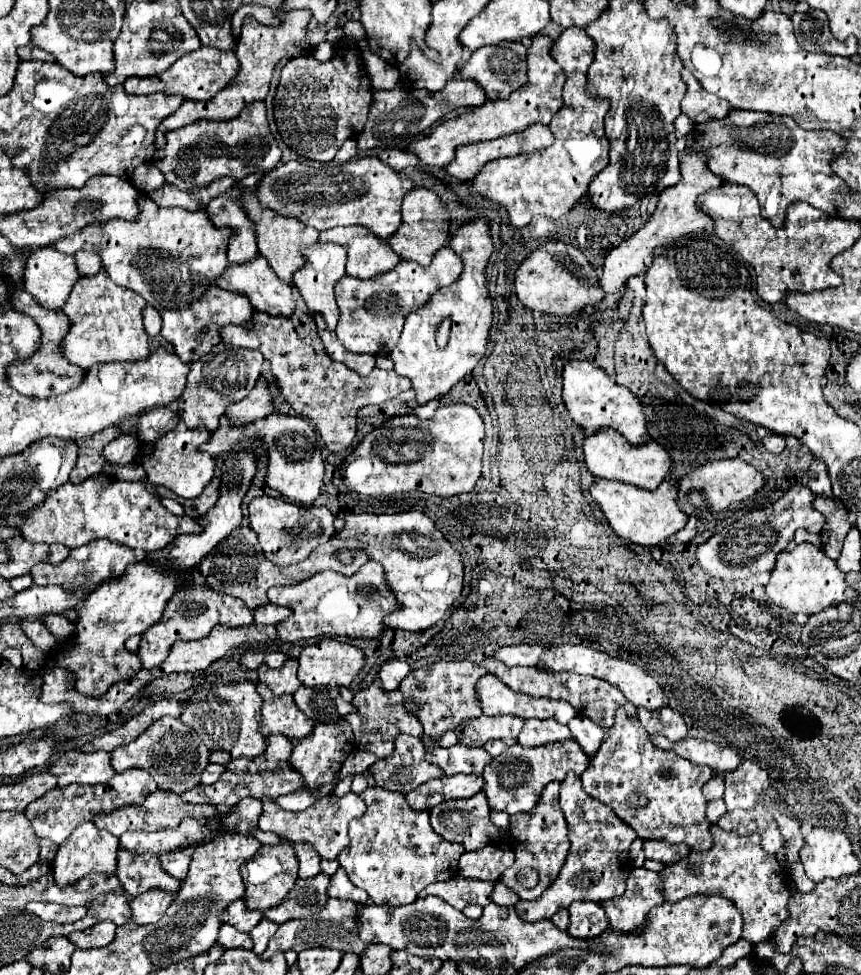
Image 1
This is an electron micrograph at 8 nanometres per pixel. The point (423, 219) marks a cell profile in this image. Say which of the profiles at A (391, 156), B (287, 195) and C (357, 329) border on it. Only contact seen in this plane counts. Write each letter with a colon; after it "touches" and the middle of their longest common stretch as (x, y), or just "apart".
A: apart
B: touches (401, 213)
C: touches (421, 264)

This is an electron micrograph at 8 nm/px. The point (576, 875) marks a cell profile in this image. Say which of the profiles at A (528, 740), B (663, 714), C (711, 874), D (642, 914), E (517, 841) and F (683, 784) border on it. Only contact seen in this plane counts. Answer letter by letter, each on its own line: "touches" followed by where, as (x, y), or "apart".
A: apart
B: apart
C: apart
D: touches (624, 891)
E: touches (568, 849)
F: touches (608, 806)

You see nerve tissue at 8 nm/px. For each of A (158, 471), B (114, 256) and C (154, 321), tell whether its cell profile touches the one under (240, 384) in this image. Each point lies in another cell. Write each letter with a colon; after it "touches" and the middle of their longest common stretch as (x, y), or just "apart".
A: touches (196, 427)
B: touches (211, 350)
C: apart

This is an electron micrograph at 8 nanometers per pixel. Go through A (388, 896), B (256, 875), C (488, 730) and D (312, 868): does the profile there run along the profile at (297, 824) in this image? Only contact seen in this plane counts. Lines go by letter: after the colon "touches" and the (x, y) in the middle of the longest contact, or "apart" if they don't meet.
A: touches (349, 824)
B: touches (288, 840)
C: apart
D: touches (312, 846)

